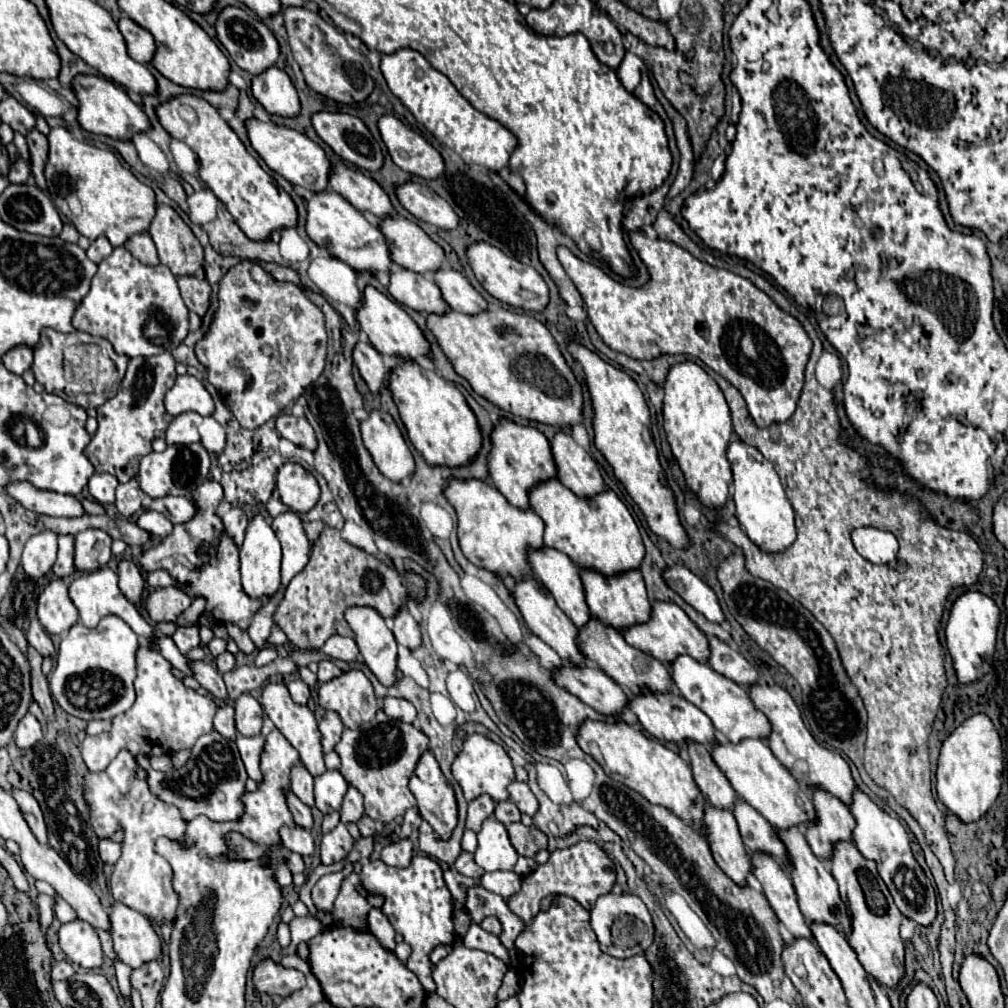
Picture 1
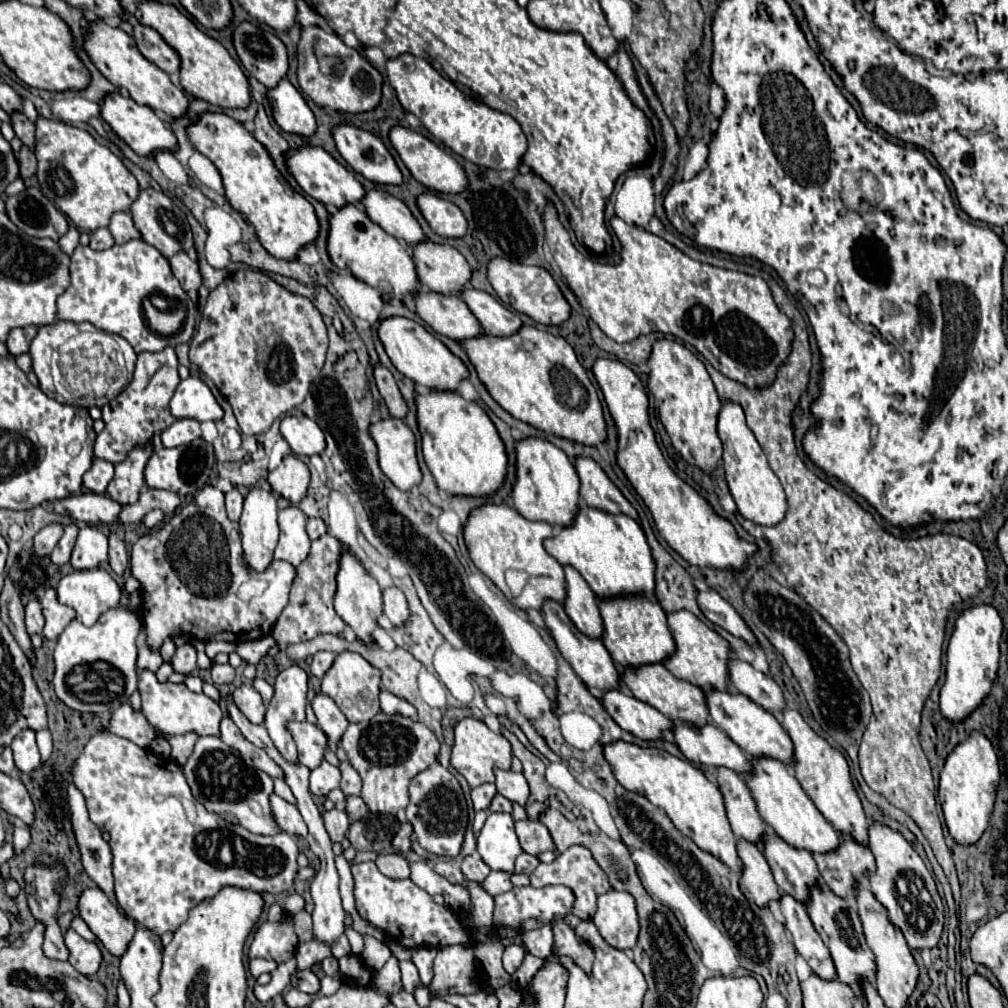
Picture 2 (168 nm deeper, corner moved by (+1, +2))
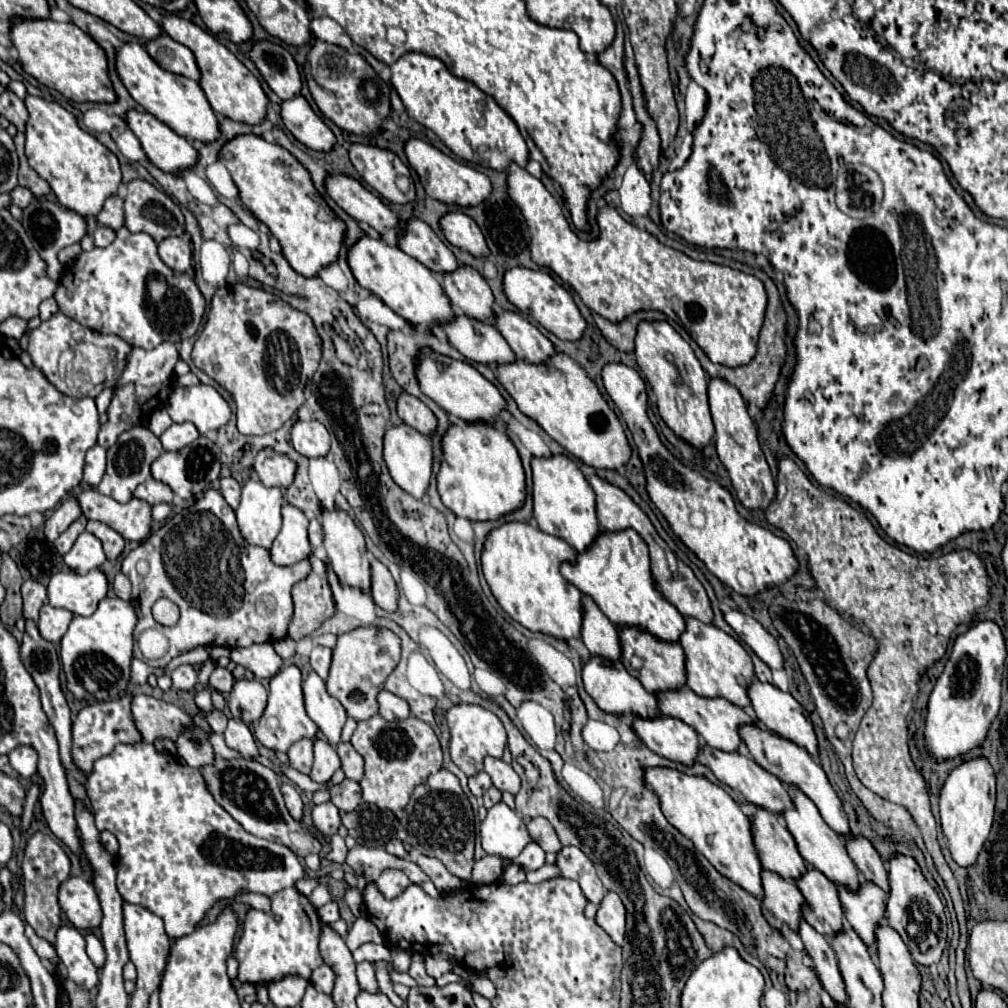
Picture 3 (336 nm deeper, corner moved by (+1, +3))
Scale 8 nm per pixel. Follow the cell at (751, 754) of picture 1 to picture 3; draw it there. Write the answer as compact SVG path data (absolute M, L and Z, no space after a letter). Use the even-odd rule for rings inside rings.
M789 786L793 802L795 802L795 810L783 812L783 818L787 820L787 828L793 834L793 838L797 840L797 848L801 852L801 856L807 860L807 864L811 864L815 870L823 872L831 882L845 886L847 890L857 890L859 888L859 872L855 868L855 864L851 864L851 858L845 850L845 840L841 840L841 836L837 836L821 818L817 806L795 786Z

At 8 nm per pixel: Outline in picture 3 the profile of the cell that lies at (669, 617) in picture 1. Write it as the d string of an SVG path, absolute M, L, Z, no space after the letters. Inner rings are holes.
M689 618L687 630L681 634L679 644L685 650L685 668L687 668L687 686L705 698L725 698L739 708L747 708L751 704L747 696L749 684L755 680L755 670L751 656L747 650L727 632L701 624L699 620Z

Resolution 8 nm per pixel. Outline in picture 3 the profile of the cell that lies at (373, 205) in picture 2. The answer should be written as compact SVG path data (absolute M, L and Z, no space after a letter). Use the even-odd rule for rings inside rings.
M409 218L409 228L407 234L399 238L399 248L431 272L447 274L459 268L459 262L451 248L441 242L441 238L431 230L429 224L417 218Z

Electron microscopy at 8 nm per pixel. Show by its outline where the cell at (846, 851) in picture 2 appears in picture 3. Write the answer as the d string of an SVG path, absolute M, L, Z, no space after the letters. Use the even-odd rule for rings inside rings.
M861 880L861 892L857 892L857 896L853 896L853 892L845 892L845 888L839 888L839 898L847 922L873 952L875 930L885 918L887 894L881 892L881 888L873 888L873 884Z

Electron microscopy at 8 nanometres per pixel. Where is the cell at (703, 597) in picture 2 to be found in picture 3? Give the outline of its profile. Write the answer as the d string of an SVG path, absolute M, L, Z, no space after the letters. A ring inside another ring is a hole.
M733 610L729 614L725 614L727 624L737 632L737 636L773 670L781 670L783 668L783 654L779 650L777 640L751 616Z

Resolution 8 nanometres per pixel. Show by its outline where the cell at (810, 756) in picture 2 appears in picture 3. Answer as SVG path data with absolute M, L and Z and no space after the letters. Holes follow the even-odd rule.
M853 836L853 840L849 840L849 844L847 844L847 852L867 882L873 882L881 890L889 892L887 868L869 840Z

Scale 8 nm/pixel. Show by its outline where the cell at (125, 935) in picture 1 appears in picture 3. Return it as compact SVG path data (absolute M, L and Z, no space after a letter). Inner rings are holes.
M71 876L59 886L59 906L75 928L97 928L101 922L101 906L91 882Z

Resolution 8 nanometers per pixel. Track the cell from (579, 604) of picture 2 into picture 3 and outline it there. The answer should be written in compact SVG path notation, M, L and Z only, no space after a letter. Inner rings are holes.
M583 596L583 628L581 628L581 640L589 648L593 656L601 656L605 660L619 660L621 658L621 644L619 644L619 630L617 626L589 600L589 596Z

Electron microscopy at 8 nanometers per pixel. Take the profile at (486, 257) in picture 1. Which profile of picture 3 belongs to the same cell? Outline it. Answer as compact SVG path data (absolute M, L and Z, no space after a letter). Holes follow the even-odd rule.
M517 266L517 268L511 268L505 272L503 286L505 286L505 294L513 306L517 306L523 314L531 316L533 320L537 320L543 328L553 332L557 338L575 342L583 336L583 332L587 328L585 318L581 316L571 294L563 286L559 286L547 272L535 272L535 270Z

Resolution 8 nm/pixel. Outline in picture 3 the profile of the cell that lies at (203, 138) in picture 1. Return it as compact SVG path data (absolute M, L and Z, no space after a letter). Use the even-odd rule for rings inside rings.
M245 134L227 142L219 154L233 182L239 188L243 206L279 240L291 268L305 278L313 278L321 268L337 262L345 238L345 222L335 216L323 196L313 186L309 170L283 146L259 136Z

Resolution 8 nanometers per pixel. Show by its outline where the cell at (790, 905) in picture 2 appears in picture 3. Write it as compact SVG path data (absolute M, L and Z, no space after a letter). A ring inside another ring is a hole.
M803 920L801 922L801 930L799 936L811 956L811 960L815 962L815 970L817 976L823 984L823 988L829 992L829 996L833 998L835 1004L847 1004L847 992L845 992L845 984L837 966L837 956L829 944L829 940L825 940L825 936L817 936L817 932L813 932L813 928L809 928L809 924Z

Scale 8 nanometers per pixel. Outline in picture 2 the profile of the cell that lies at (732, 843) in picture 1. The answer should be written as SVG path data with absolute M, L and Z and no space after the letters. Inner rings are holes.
M741 839L737 841L737 855L743 863L743 869L739 873L741 893L757 905L767 905L771 899L779 899L781 891L777 889L773 873L759 847L755 843Z

